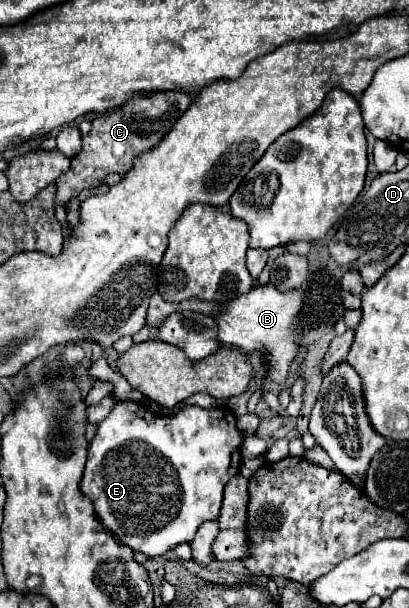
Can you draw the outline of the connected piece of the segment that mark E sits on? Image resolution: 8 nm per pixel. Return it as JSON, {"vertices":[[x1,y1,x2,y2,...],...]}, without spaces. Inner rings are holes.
{"vertices":[[118,401,108,417,96,425,80,491,92,499,102,527,120,543,148,557,158,557,176,545,192,543,204,521,218,519,224,485,240,471,242,441,244,437,236,427,236,417,226,407,202,409,198,405,188,405,176,415,154,415,142,403]]}

